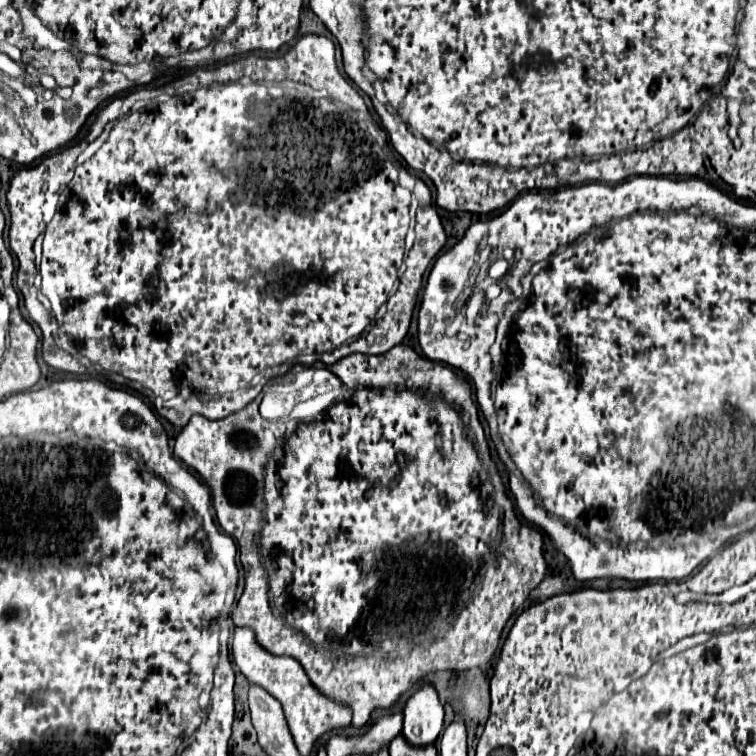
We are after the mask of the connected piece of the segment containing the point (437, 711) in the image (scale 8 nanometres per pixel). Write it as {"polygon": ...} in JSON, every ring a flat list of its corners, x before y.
{"polygon":[[426,684,422,686,404,708,404,738,412,746,430,746,436,742,444,726,444,708,438,700,436,690]]}

